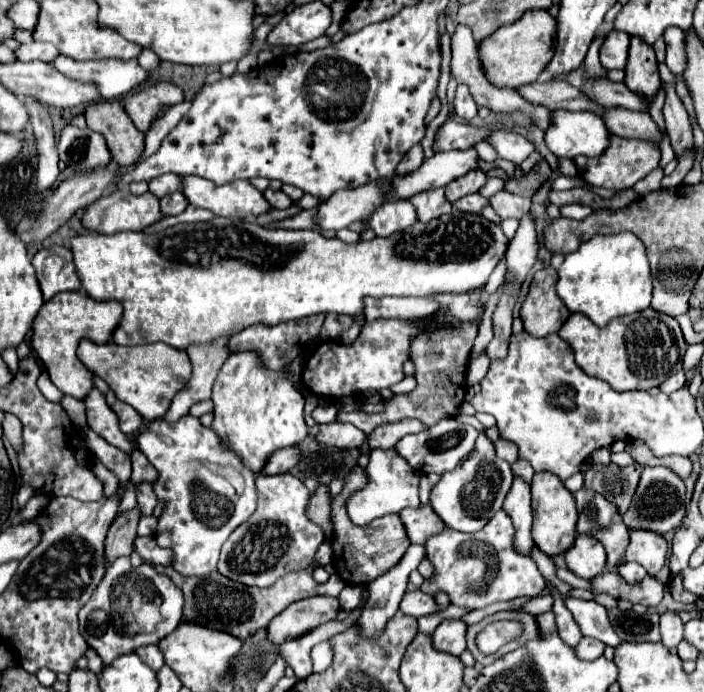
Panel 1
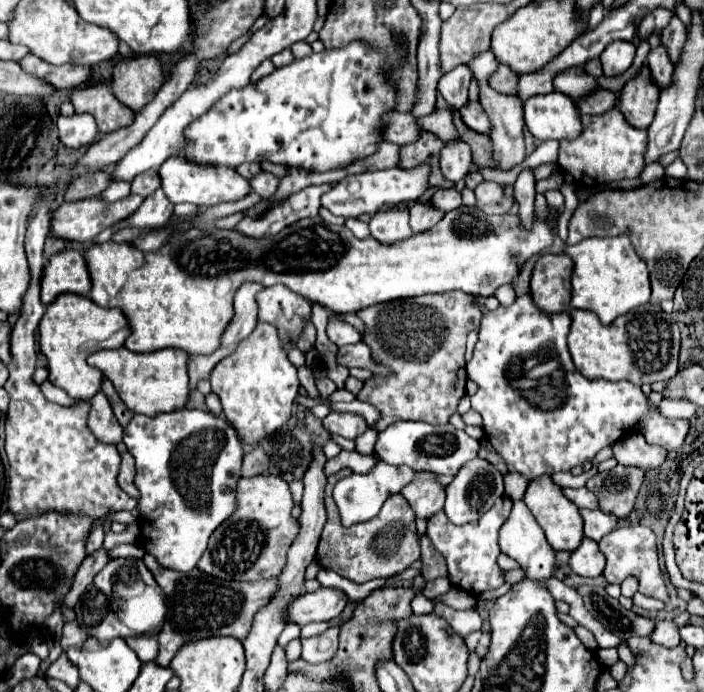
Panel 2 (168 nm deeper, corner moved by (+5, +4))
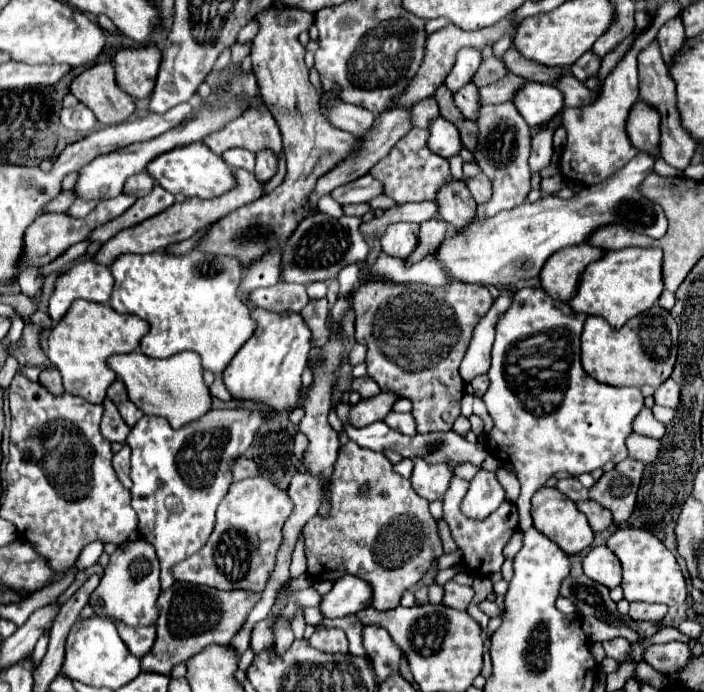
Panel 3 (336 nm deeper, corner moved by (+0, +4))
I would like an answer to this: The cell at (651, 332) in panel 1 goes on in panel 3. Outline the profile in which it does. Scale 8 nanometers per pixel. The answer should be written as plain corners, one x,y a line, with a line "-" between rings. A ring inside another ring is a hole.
655,305
643,315
629,319
619,331
613,331
603,317
589,315
581,333
581,363
583,369
601,383
607,385
663,385
675,367
679,349
679,327
671,319
669,311

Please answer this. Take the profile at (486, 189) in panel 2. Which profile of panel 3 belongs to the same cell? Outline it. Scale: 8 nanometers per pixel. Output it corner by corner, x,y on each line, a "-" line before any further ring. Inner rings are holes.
485,175
467,179
467,189
471,191
477,205
483,205
483,203
487,203
487,199
491,199
491,181

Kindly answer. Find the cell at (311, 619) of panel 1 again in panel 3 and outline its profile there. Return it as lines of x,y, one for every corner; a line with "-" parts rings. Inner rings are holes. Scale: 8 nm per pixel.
343,575
333,583
333,589
321,599
321,613
327,619
345,617
371,605
371,587
363,579

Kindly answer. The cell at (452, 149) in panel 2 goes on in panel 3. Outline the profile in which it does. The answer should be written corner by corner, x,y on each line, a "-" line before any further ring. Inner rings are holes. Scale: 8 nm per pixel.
437,117
433,121
433,125
429,127
429,131
431,131
431,137
429,137
431,151
435,151
437,155
441,155
445,159
451,159
453,155
461,153
463,141
461,141
459,129
451,121

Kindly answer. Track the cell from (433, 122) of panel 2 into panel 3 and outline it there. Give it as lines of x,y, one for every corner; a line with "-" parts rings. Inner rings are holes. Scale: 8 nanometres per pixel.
429,97
429,99
425,99
425,101
415,103
415,107
411,109
411,115
413,115
413,125
415,125
415,127
427,129
427,127
433,123
433,119
437,119
441,113
439,113
437,101
435,101
433,97

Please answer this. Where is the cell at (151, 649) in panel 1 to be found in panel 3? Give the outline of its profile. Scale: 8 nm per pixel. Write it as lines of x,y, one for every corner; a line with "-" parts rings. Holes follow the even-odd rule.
117,625
117,631
121,635
121,639
125,641
125,645
129,647
129,651
137,657
145,655
153,643
155,643
155,627
125,627
125,625

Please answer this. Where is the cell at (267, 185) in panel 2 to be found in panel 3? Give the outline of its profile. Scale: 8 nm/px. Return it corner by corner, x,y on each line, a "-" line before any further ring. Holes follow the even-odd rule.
259,151
255,165
255,177
259,179
259,183
267,183
275,173
277,173
277,157
271,151

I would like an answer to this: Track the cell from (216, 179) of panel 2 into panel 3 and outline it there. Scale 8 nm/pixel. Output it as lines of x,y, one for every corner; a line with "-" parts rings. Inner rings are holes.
197,141
185,147
177,147
173,151
167,151
159,157
155,157
147,165
149,175
157,179
157,183
167,189
173,195
185,195
185,197
199,197
199,199
215,199
217,195
223,195
235,187
235,175
227,163
219,155
215,155
205,143

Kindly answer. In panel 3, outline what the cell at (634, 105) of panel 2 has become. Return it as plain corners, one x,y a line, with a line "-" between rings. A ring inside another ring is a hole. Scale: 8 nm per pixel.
643,101
631,107
627,119
627,135
639,151
659,153
659,111

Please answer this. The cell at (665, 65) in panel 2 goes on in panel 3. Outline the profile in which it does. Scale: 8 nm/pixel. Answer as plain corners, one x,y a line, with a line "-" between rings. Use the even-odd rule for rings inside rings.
675,17
671,21
667,21
659,33
657,33
657,43
659,43
659,49
661,49
661,55
663,55
663,61
671,67
671,63
675,61
675,55
677,51
683,47
683,41
685,41
685,35
683,35
683,23
681,23
681,17

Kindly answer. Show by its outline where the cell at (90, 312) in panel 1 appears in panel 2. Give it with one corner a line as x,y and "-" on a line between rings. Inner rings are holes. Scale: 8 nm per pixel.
60,295
50,307
46,307
38,325
38,343
40,351
48,357
50,381
64,389
72,399
84,401
90,401
102,385
102,373
86,363
88,355
100,349
124,347
128,335
130,329
122,309
98,307
92,299
82,295

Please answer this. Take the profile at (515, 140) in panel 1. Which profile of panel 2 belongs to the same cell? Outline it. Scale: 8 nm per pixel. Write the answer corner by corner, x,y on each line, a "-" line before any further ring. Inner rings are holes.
468,101
464,107
460,107
460,113
462,113
462,119
464,123
478,131
478,133
490,133
490,119
486,115
486,111
482,109
480,101

